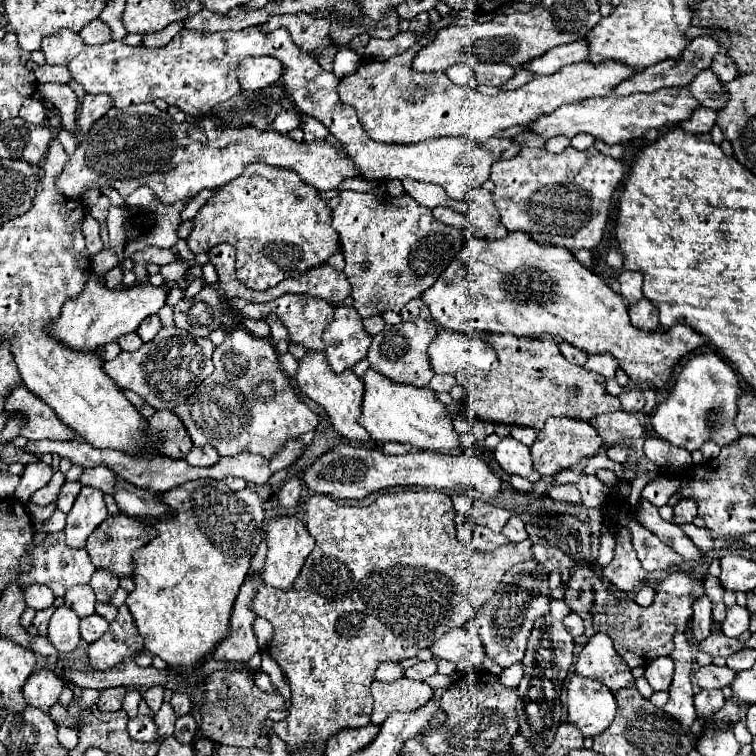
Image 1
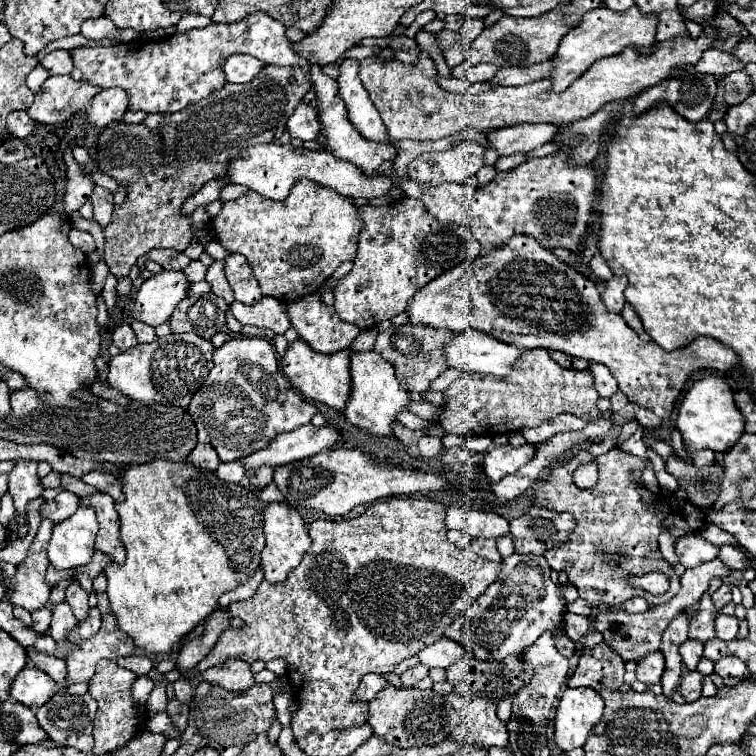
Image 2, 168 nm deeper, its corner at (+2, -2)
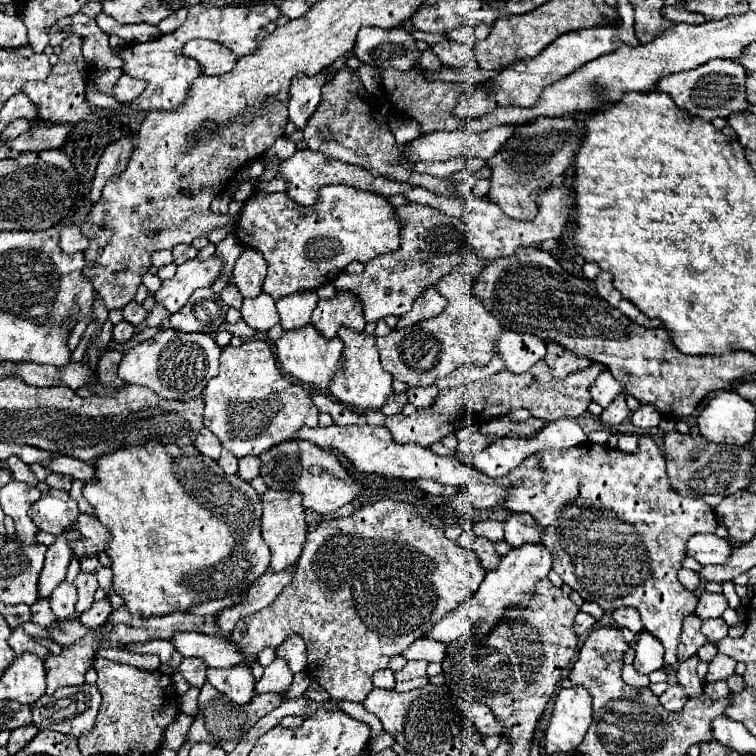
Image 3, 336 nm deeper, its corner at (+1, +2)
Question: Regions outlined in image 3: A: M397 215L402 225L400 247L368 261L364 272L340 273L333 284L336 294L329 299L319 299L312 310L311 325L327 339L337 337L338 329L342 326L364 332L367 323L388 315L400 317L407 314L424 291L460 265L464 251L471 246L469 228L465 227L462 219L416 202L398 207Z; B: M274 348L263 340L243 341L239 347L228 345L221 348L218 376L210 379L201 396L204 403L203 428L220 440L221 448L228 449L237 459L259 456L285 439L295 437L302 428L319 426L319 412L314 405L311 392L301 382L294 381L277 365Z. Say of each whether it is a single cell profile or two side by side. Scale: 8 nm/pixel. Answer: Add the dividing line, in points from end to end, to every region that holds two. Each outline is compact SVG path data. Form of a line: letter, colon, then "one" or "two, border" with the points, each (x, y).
A: two, border (337, 290), (353, 292), (359, 298), (363, 308), (363, 316), (367, 322)
B: one

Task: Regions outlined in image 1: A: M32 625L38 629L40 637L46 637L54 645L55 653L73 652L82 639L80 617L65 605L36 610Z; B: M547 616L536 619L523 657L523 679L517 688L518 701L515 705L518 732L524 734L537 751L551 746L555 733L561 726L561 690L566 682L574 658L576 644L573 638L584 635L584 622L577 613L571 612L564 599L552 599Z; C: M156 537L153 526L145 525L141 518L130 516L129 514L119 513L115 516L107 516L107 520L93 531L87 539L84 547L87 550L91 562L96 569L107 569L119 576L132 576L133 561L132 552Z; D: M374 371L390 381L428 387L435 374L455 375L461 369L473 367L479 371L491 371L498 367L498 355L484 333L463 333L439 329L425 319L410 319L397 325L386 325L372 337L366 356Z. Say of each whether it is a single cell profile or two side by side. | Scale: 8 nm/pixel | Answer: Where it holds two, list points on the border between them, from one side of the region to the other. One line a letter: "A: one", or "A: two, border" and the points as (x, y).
A: two, border (55, 608), (48, 620), (45, 636)
B: two, border (570, 611), (563, 618), (562, 622), (566, 630), (574, 637)
C: one
D: two, border (439, 329), (427, 347), (429, 362), (436, 373)

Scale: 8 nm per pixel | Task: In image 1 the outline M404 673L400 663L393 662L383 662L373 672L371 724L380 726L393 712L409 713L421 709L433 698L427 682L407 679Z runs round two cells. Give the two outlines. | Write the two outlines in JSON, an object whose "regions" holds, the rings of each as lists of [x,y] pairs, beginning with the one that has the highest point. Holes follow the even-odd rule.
{"regions":[[[[383,662],[378,665],[375,672],[373,672],[373,680],[391,683],[404,676],[405,670],[401,667],[400,663]]],[[[405,676],[391,683],[373,680],[370,691],[374,700],[370,722],[375,726],[383,724],[393,712],[409,713],[421,709],[433,698],[427,682],[407,679]]]]}

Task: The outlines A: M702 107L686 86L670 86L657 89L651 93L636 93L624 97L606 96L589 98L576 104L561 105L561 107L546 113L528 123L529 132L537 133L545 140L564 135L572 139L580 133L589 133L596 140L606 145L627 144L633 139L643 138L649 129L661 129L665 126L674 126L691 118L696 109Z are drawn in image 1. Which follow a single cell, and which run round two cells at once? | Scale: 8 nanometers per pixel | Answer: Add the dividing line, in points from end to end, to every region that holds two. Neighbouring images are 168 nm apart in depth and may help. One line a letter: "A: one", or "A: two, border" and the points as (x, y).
A: one

